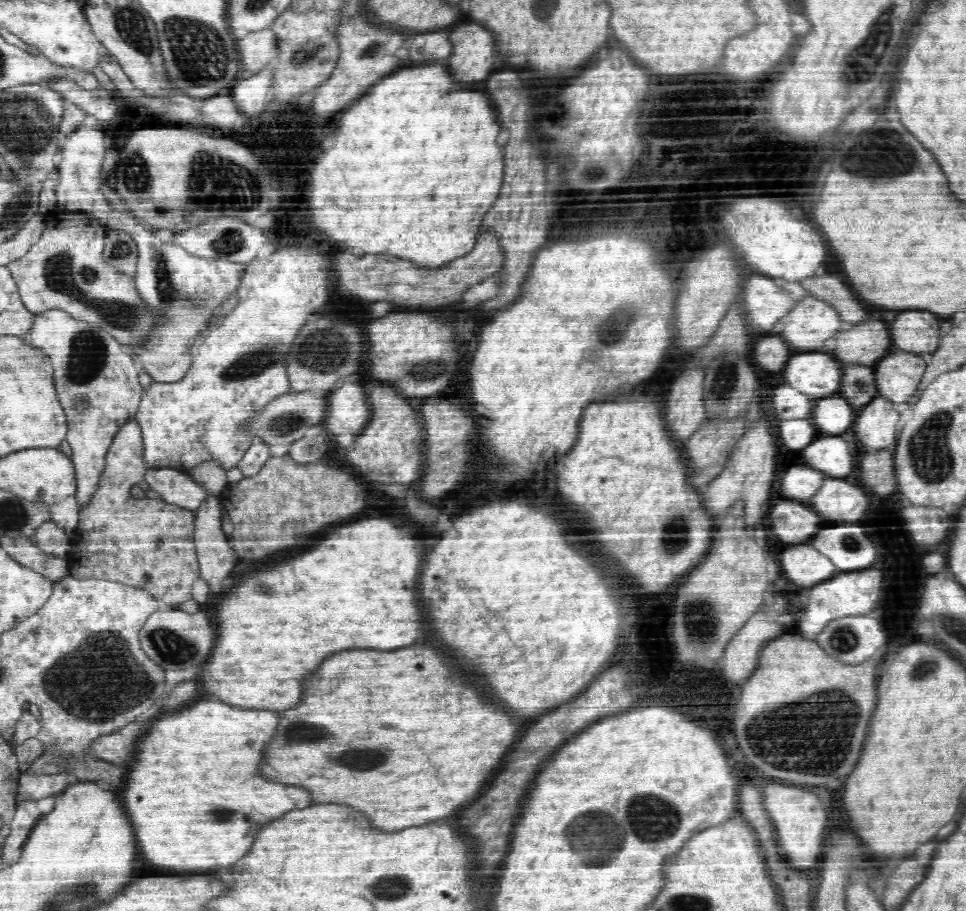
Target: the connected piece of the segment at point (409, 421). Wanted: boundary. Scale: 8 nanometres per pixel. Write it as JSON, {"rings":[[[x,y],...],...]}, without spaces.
{"rings":[[[382,384],[378,388],[374,388],[370,394],[370,406],[372,406],[372,420],[370,424],[366,424],[366,430],[362,430],[358,434],[358,438],[354,438],[354,448],[338,448],[340,456],[338,458],[344,458],[348,464],[344,464],[346,467],[350,467],[350,470],[355,472],[362,472],[364,478],[368,480],[374,480],[374,482],[384,482],[384,484],[398,484],[408,485],[413,480],[418,480],[423,476],[424,470],[424,456],[426,452],[426,431],[424,430],[423,416],[422,416],[422,400],[410,400],[410,397],[404,398],[402,392],[398,392],[394,386],[388,386],[388,384]]]}

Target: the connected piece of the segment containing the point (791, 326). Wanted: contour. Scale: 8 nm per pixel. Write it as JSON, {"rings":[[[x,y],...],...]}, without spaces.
{"rings":[[[806,296],[786,317],[780,318],[777,333],[794,350],[814,350],[842,330],[838,314],[836,307],[823,299]]]}

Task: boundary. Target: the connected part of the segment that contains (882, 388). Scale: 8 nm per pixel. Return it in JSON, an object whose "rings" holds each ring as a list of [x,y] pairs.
{"rings":[[[894,352],[877,362],[874,366],[874,378],[878,395],[893,403],[908,403],[915,394],[925,373],[927,364],[921,355],[908,352]]]}

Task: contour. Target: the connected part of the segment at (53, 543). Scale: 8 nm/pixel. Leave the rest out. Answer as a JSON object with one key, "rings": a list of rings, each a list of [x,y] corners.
{"rings":[[[53,520],[40,525],[33,534],[32,539],[36,547],[39,547],[44,554],[51,554],[64,559],[71,551],[72,539]]]}

